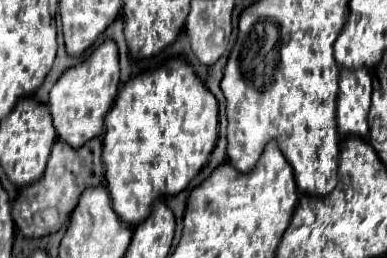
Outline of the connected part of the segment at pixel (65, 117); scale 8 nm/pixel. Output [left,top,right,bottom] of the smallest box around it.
[50,39,120,149]

